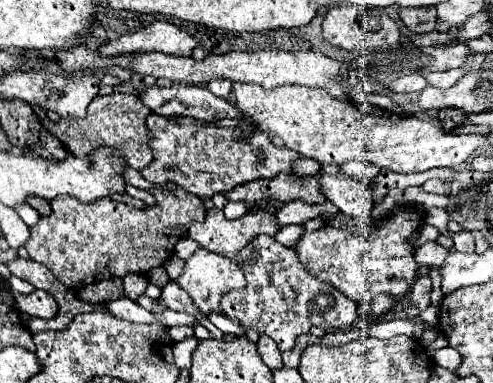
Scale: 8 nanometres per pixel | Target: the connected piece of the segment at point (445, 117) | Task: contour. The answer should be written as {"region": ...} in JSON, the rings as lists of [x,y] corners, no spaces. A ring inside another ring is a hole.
{"region":[[[441,109],[439,111],[439,121],[441,121],[443,129],[449,129],[449,131],[457,127],[457,125],[453,125],[453,121],[459,121],[461,117],[465,117],[465,113],[459,109]]]}

